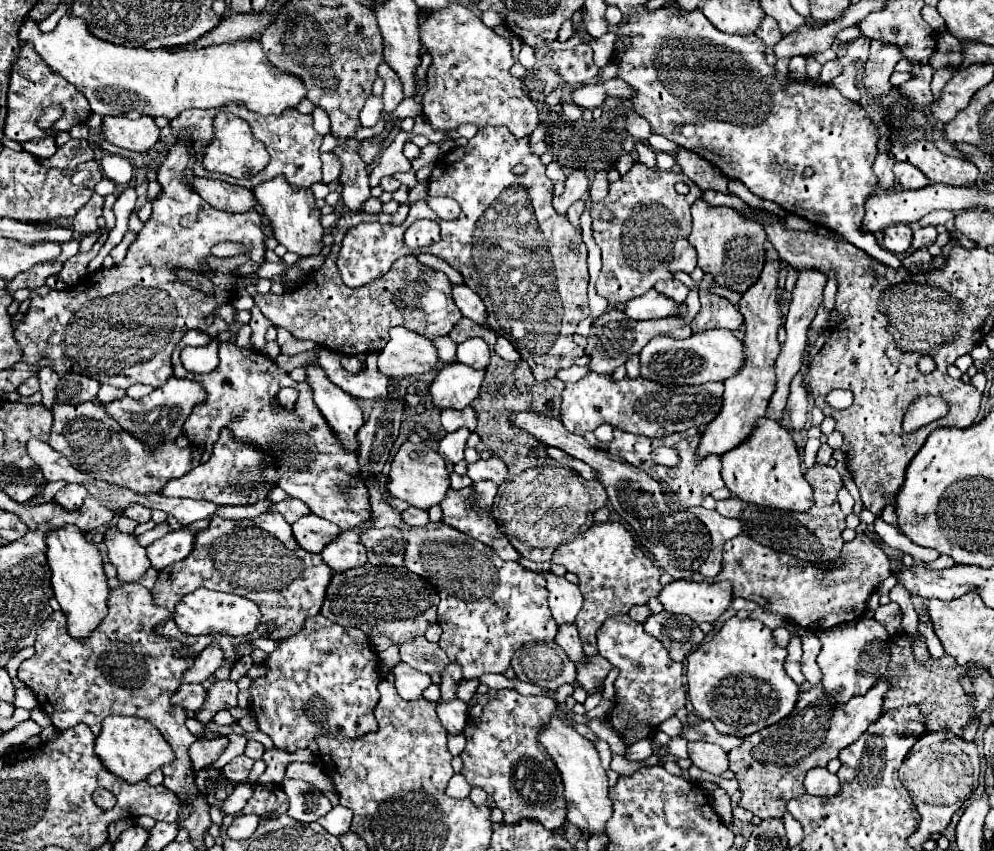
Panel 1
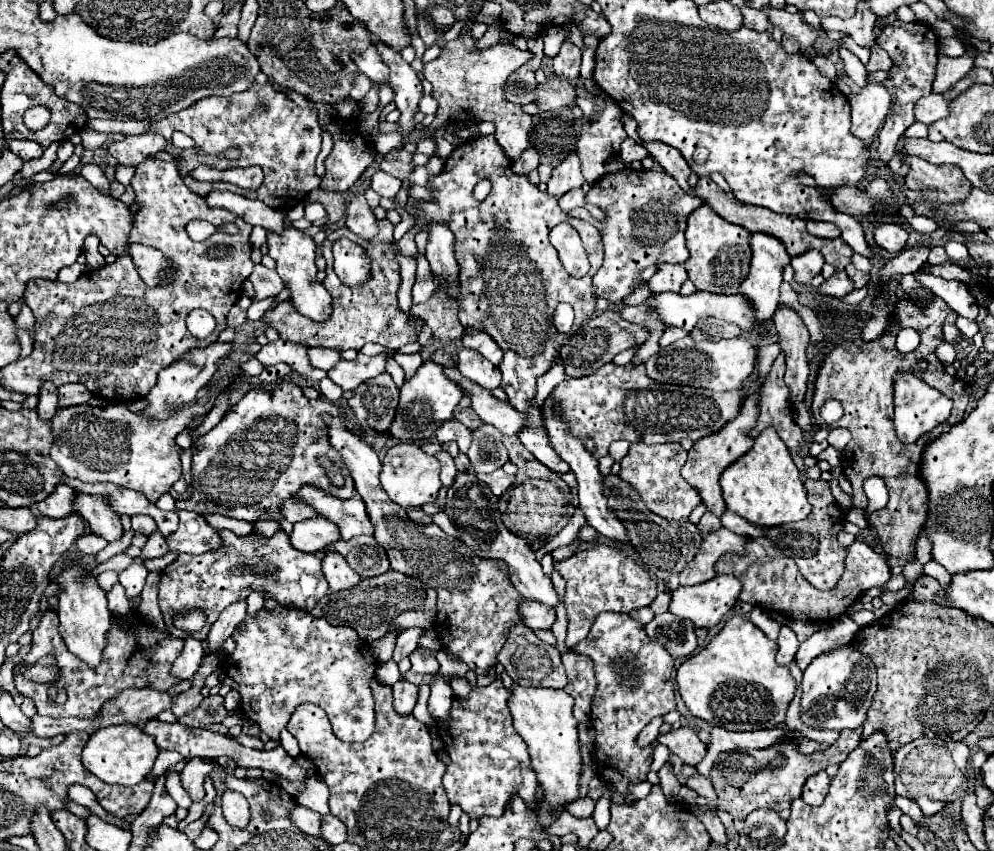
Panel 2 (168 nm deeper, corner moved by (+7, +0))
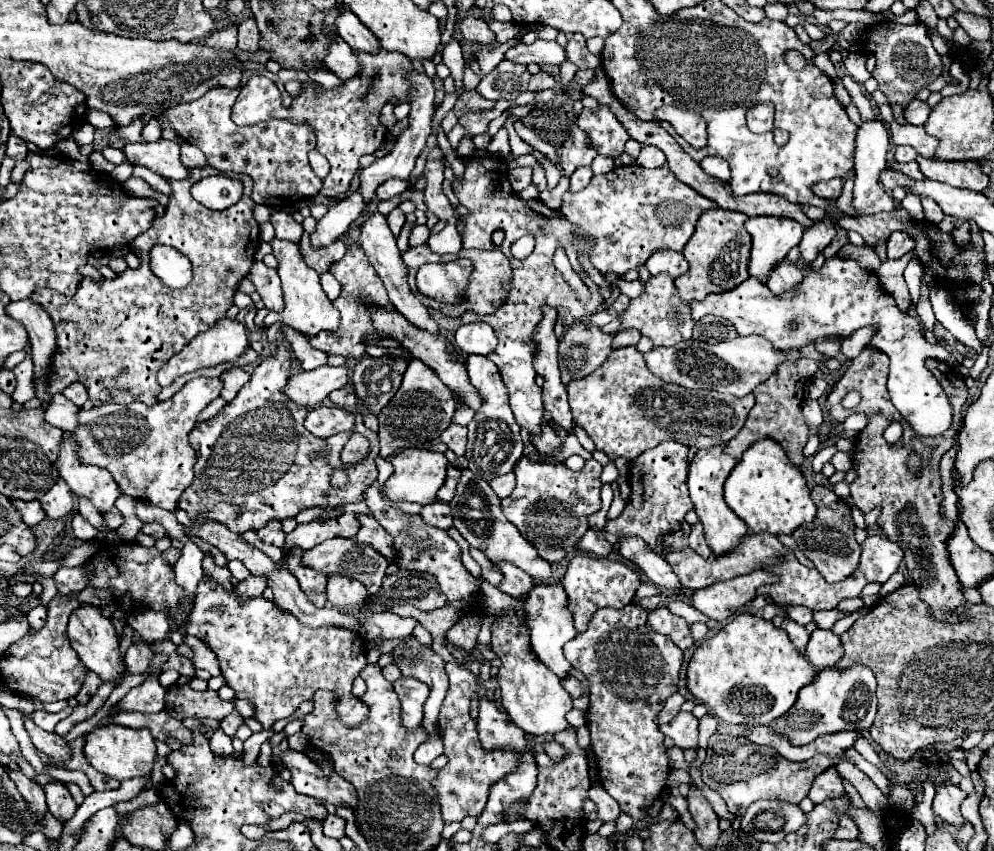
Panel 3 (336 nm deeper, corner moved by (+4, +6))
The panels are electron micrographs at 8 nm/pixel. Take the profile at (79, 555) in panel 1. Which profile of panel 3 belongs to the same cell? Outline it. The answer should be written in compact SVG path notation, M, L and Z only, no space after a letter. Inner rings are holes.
M80 606L76 612L72 612L70 616L70 624L68 624L68 636L70 636L70 644L76 650L80 662L94 674L98 674L102 678L102 682L116 682L120 684L128 672L122 652L120 652L120 642L116 636L114 626L110 624L108 618L104 618L100 614L100 610L96 606Z

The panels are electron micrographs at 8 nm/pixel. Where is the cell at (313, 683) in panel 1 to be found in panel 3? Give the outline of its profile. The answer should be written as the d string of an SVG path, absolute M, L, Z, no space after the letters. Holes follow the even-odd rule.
M204 576L202 584L198 584L198 592L194 598L194 608L188 618L186 634L200 638L220 662L220 670L228 682L228 686L236 692L236 698L246 698L254 702L256 714L254 718L262 722L266 730L274 726L276 720L292 716L304 700L312 700L316 690L332 690L338 692L338 718L348 724L360 724L368 718L368 708L352 696L352 682L362 672L366 662L366 646L356 632L348 632L344 628L306 628L292 614L280 612L270 600L264 596L250 598L248 602L240 602L240 596L234 592L226 592L218 582Z

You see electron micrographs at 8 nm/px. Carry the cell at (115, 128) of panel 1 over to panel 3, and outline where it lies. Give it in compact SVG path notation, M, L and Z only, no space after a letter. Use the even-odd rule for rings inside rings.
M162 138L160 142L128 144L124 154L132 164L146 166L162 178L184 180L188 176L188 168L180 162L180 146L176 142Z

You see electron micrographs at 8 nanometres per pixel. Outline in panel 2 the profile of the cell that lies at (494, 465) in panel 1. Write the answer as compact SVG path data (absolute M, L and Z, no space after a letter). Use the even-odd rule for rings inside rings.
M499 468L499 470L491 472L491 474L477 474L477 478L479 478L481 482L485 482L495 496L501 496L511 484L515 484L515 476L505 474L503 468Z

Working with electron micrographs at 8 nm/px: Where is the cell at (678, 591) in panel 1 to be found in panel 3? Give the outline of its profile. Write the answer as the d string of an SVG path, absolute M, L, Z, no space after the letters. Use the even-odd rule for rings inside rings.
M750 572L746 576L738 576L726 582L716 582L710 588L702 588L690 596L690 604L716 622L728 620L742 606L756 598L756 590L762 584L774 584L778 576L770 576L770 572Z

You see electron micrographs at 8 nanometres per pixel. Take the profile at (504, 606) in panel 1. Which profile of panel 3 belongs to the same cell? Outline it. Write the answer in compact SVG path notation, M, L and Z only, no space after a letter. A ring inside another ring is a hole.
M374 482L364 496L372 516L380 522L380 526L390 532L390 536L394 538L394 546L400 552L398 558L398 568L406 568L406 570L416 570L416 572L428 572L434 574L442 592L448 596L448 600L468 600L472 598L476 592L480 594L480 578L474 578L462 564L460 560L460 548L458 544L448 536L448 532L440 530L440 528L432 528L428 526L420 516L414 514L406 514L398 508L392 508L384 502L382 494L380 494L380 486L378 482Z

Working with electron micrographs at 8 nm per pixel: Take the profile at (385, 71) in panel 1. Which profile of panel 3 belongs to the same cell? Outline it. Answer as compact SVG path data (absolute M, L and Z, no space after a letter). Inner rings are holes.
M340 6L340 14L336 18L336 34L346 40L354 52L376 54L380 50L378 38L358 20L354 12L344 6Z

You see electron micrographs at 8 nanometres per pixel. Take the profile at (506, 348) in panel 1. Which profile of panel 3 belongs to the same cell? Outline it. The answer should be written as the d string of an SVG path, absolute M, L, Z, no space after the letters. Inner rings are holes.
M474 322L474 324L462 324L456 334L456 348L464 354L490 354L494 352L498 338L490 324L486 322Z

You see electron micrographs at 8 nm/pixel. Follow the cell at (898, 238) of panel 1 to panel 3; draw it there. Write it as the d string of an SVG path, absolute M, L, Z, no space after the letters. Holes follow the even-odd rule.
M894 232L888 238L888 258L890 260L902 258L910 250L914 250L914 240L910 240L910 236L906 232Z

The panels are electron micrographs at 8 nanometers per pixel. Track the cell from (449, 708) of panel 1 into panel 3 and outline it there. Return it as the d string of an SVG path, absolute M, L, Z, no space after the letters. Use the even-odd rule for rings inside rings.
M414 636L404 638L404 642L396 646L390 654L394 658L394 666L400 668L402 676L424 680L424 684L428 684L430 698L428 698L428 704L424 706L422 726L426 728L428 737L436 734L440 704L448 690L448 676L444 670L444 660L432 648L418 644Z

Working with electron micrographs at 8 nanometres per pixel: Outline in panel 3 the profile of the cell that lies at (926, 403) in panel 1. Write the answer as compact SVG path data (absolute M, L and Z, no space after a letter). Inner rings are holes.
M842 256L826 258L826 262L824 262L824 266L820 270L812 270L812 268L806 270L804 280L798 286L798 292L784 292L782 296L772 294L766 288L766 284L762 284L762 280L756 280L754 276L750 276L748 280L744 280L738 288L734 288L730 292L710 294L710 296L706 296L704 302L692 302L692 318L694 320L700 320L706 314L714 314L714 316L720 316L720 318L728 320L732 326L736 326L736 332L740 336L750 336L750 334L764 336L768 342L772 342L772 346L776 346L780 350L804 348L804 346L816 342L818 338L828 338L828 336L844 340L852 332L856 332L856 330L860 330L864 326L870 326L870 328L874 328L874 336L872 336L868 346L874 346L876 350L884 352L890 358L888 392L890 392L892 404L910 422L910 426L914 428L916 436L938 436L938 434L946 432L950 428L950 424L952 424L950 400L946 398L942 386L932 376L932 372L928 372L924 362L928 358L945 359L945 362L949 365L956 366L959 364L957 359L942 344L926 342L924 336L922 336L920 322L916 318L912 318L912 316L902 314L896 308L894 298L882 288L876 272L862 268L852 258L842 258Z

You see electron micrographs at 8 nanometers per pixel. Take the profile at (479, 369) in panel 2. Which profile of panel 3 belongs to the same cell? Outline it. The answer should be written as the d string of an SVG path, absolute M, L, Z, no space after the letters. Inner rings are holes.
M472 354L472 356L468 356L466 370L468 370L470 384L474 384L474 388L482 396L482 408L476 410L472 422L468 424L466 460L468 460L468 468L476 476L480 476L486 482L492 482L494 478L508 474L516 468L516 464L520 462L520 456L524 452L524 442L520 438L520 428L514 420L514 414L508 406L506 386L502 382L494 362L488 360L486 356L474 356Z

